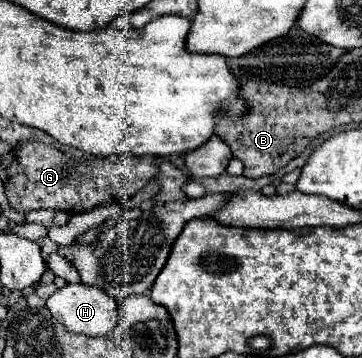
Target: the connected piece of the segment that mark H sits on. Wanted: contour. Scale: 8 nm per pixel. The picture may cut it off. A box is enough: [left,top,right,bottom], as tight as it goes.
[47,283,119,337]

